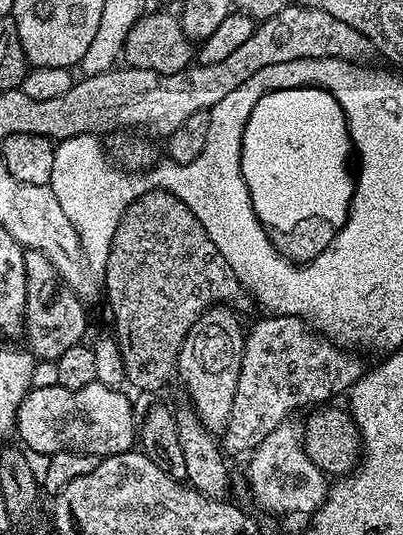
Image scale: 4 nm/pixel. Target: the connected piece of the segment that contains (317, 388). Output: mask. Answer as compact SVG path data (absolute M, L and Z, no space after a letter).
M271 314L263 317L265 320L257 322L253 328L247 329L244 338L244 365L240 371L238 390L234 398L234 406L230 410L228 425L222 433L222 447L225 453L244 452L256 447L270 434L278 425L285 423L288 416L295 408L303 404L316 406L323 405L331 396L339 392L347 393L358 382L358 378L364 375L366 364L359 360L355 351L338 345L329 340L322 332L317 332L311 324L307 324L297 316L273 316Z

